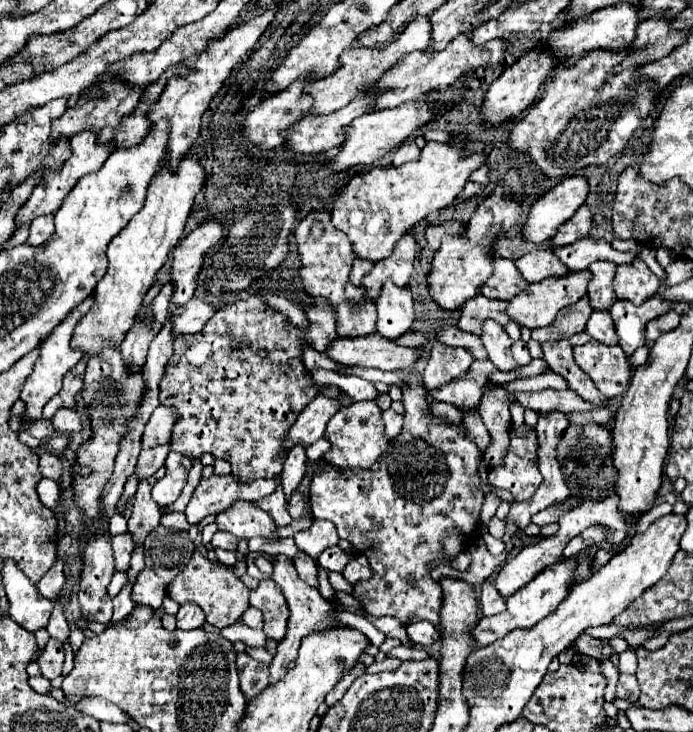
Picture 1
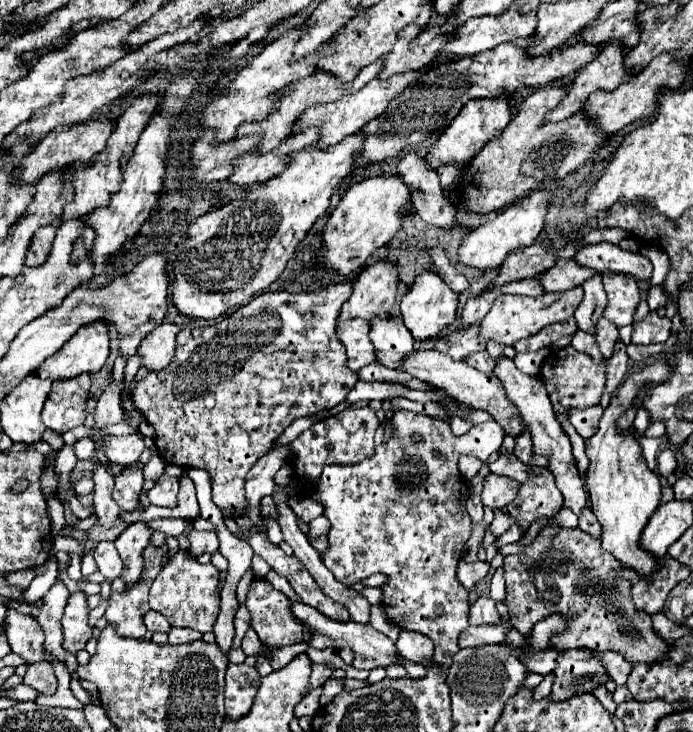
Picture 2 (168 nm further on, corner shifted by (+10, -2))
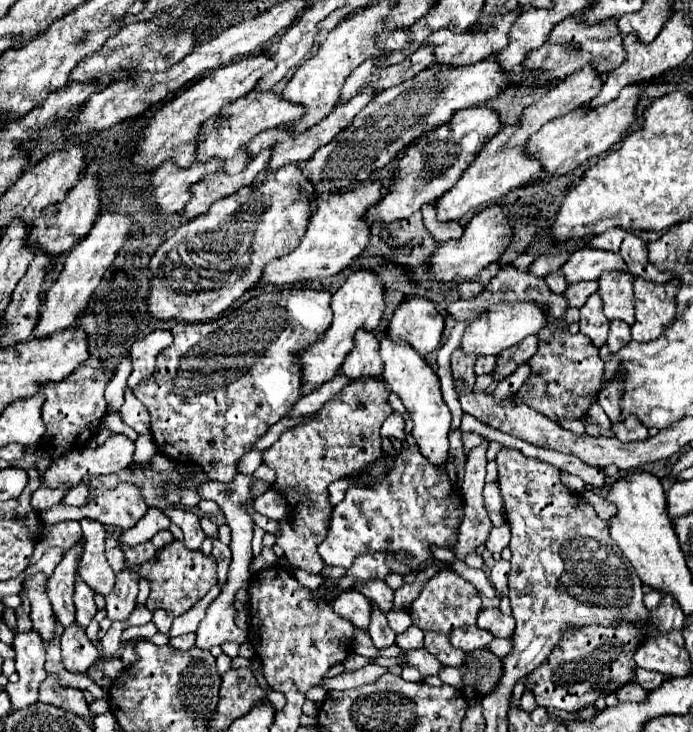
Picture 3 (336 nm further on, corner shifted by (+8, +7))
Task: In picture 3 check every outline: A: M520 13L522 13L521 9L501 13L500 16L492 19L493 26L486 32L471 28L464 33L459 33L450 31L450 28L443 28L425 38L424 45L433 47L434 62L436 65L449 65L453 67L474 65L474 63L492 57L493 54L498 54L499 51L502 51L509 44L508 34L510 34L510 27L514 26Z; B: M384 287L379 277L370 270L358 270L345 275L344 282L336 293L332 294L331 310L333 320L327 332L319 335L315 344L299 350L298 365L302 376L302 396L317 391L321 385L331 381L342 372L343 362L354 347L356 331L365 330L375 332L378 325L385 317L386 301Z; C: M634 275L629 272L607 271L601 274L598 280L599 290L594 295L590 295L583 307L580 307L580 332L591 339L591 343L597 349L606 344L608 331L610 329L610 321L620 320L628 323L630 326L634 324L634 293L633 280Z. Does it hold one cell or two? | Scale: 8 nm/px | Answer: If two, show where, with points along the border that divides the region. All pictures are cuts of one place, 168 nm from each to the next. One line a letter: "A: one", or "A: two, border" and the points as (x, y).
A: one
B: one
C: two, border (598, 292), (602, 313), (609, 322)

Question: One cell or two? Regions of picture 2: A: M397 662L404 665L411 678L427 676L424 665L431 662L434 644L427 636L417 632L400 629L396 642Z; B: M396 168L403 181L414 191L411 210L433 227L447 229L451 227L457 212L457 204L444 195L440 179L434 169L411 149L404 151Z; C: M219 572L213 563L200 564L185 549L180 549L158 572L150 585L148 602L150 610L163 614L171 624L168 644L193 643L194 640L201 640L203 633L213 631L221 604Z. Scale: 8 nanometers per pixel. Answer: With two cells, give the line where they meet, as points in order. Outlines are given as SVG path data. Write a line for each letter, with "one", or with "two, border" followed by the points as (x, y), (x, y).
A: two, border (398, 655), (400, 654), (411, 661), (423, 665)
B: one
C: two, border (172, 627), (192, 627), (202, 633)

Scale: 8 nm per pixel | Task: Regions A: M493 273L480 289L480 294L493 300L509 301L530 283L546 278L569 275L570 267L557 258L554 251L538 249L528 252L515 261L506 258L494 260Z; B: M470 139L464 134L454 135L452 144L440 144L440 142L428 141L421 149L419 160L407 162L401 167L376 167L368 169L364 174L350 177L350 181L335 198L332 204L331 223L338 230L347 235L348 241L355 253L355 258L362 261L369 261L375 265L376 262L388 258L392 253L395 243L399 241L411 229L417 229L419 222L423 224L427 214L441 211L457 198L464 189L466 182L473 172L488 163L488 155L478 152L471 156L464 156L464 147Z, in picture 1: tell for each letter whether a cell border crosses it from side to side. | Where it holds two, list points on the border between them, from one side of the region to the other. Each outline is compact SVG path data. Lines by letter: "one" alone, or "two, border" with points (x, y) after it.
A: two, border (514, 261), (513, 263), (518, 271), (530, 282)
B: one

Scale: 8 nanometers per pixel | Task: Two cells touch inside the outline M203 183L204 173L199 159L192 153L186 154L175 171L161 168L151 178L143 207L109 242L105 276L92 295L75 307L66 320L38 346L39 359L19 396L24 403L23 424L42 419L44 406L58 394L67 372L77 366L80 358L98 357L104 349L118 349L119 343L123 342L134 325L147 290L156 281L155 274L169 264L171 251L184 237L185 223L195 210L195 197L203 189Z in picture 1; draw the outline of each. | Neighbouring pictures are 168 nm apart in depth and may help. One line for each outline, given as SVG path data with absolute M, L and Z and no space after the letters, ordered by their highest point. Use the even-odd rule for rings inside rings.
M186 154L175 171L160 169L149 182L141 210L109 242L105 276L92 292L93 307L82 315L71 339L72 349L84 357L98 357L104 349L118 349L142 308L147 290L156 281L155 274L170 262L170 253L184 237L188 216L195 210L195 197L203 189L204 173L199 159Z
M89 295L85 301L81 302L80 306L75 307L71 314L67 315L66 320L63 320L59 326L53 329L53 332L48 338L42 340L38 346L39 359L35 363L32 374L29 375L27 381L24 382L23 389L20 391L19 399L24 403L24 414L22 414L22 422L29 423L42 419L42 411L46 404L51 401L51 398L61 390L63 379L69 370L77 366L80 358L83 357L82 353L78 353L70 344L73 337L74 328L82 318L82 315L87 314L87 311L93 307L94 301L92 295Z

